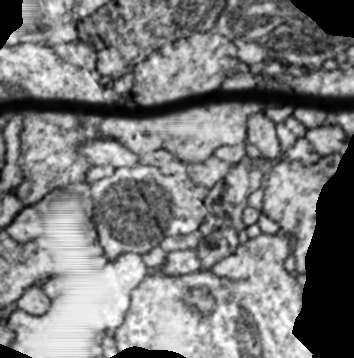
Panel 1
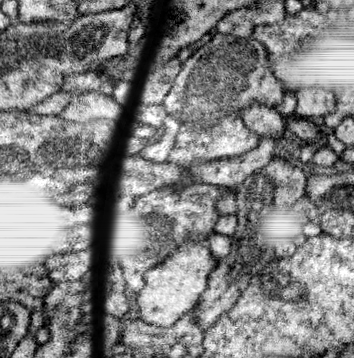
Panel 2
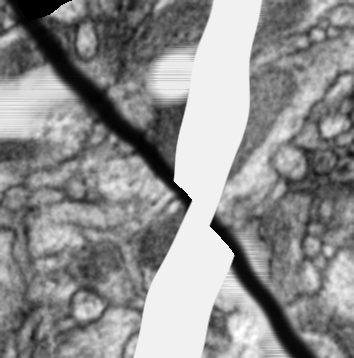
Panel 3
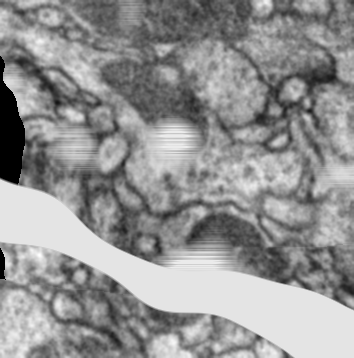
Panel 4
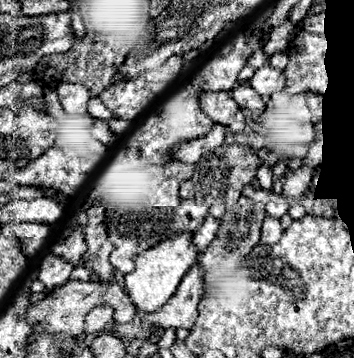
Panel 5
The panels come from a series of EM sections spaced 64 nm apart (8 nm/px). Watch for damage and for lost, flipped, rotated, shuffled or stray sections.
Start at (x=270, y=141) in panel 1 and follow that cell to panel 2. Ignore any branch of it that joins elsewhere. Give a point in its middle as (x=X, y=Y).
(x=261, y=120)

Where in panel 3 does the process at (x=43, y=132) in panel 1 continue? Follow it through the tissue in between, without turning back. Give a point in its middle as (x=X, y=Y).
(x=44, y=236)

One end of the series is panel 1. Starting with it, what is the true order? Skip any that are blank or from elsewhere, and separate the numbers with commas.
1, 4, 3, 5, 2

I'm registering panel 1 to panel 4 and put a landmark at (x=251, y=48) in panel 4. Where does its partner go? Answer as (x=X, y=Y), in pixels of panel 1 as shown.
(x=164, y=33)

